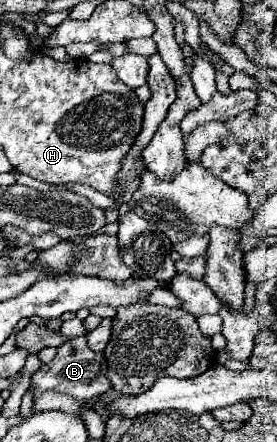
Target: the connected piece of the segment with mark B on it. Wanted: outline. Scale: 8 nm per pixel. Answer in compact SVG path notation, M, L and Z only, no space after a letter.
M84 336L72 338L72 340L64 342L62 346L58 346L54 360L50 364L40 366L38 372L32 376L34 398L40 396L44 390L58 390L58 392L74 396L80 402L88 402L112 388L110 380L106 378L106 372L108 372L108 364L104 360L104 352L92 352L92 348L88 350Z

